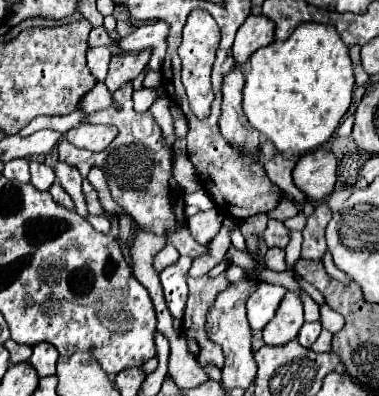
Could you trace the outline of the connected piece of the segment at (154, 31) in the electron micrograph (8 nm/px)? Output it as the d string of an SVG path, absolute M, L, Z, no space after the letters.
M152 22L148 26L136 28L128 36L120 38L116 42L116 46L120 48L120 52L140 52L146 48L152 48L150 68L160 70L164 54L166 54L166 36L168 36L168 26L164 22Z

